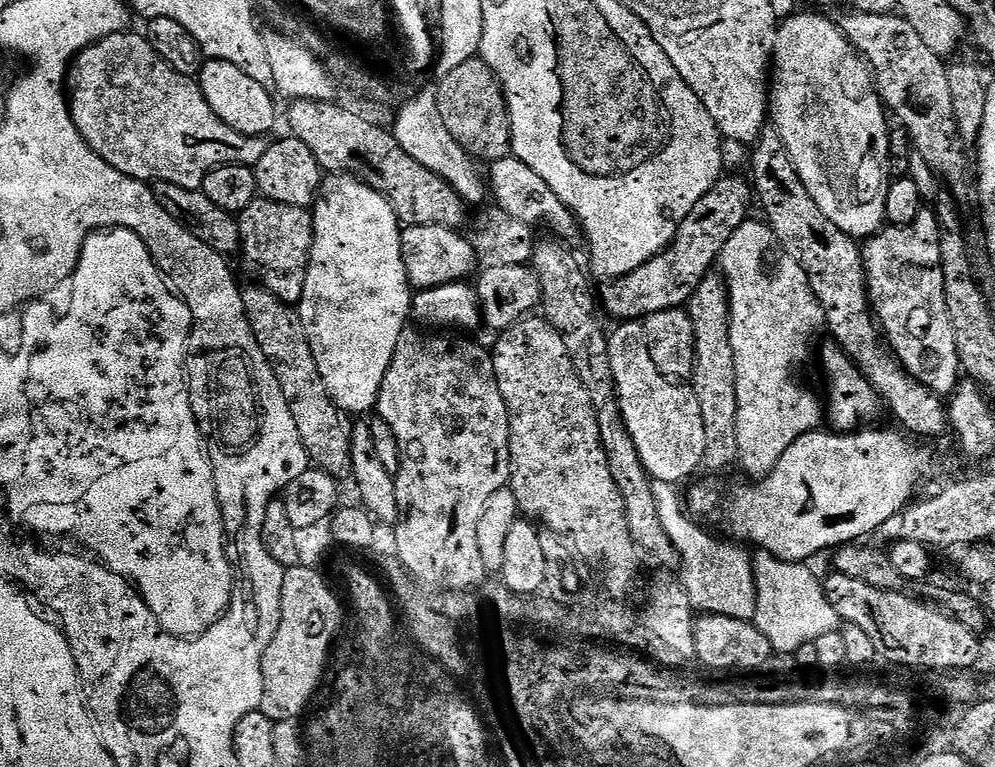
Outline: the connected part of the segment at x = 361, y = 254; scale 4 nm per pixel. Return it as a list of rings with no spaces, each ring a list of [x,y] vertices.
[[[328,174],[321,179],[320,191],[317,192],[315,201],[310,209],[312,213],[312,253],[308,259],[306,270],[306,282],[302,290],[302,298],[298,305],[298,311],[302,318],[302,326],[306,330],[306,338],[310,342],[310,350],[314,350],[314,362],[318,362],[318,374],[322,374],[322,382],[326,385],[326,394],[335,402],[341,413],[348,412],[372,412],[380,397],[382,378],[386,378],[386,370],[394,358],[394,350],[398,346],[398,338],[409,327],[412,314],[412,298],[414,289],[408,283],[406,266],[402,262],[402,246],[400,234],[402,225],[400,219],[394,214],[390,202],[378,190],[366,186],[355,176],[347,174]]]

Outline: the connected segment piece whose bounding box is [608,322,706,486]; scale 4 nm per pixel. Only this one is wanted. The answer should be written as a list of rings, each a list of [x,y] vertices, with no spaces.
[[[620,322],[615,327],[616,329],[611,329],[608,338],[608,353],[612,359],[616,396],[620,399],[620,409],[630,430],[630,438],[634,438],[634,446],[638,446],[642,466],[652,480],[680,486],[683,480],[691,481],[691,476],[696,471],[701,471],[702,454],[706,450],[706,430],[702,426],[702,410],[698,410],[698,398],[694,398],[687,383],[668,379],[658,370],[658,366],[654,366],[643,323]]]

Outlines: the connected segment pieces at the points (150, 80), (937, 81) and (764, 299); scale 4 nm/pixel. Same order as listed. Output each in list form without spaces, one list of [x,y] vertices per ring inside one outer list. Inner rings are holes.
[[[133,30],[110,34],[82,50],[72,61],[66,77],[72,121],[82,138],[114,170],[135,180],[170,182],[174,186],[199,190],[206,174],[223,164],[254,166],[266,154],[268,136],[247,136],[222,122],[191,76],[174,70],[150,46],[147,35]]]
[[[849,11],[847,15],[839,17],[840,30],[864,57],[881,102],[893,117],[900,119],[899,127],[907,130],[915,155],[926,158],[926,166],[948,183],[947,191],[953,197],[966,195],[970,192],[970,158],[964,154],[966,145],[954,118],[945,61],[918,38],[918,30],[899,14],[879,16]]]
[[[755,218],[745,220],[744,227],[734,230],[734,234],[730,238],[730,242],[726,242],[726,246],[722,250],[718,261],[719,271],[722,273],[723,279],[728,286],[728,325],[730,326],[730,346],[734,350],[734,370],[736,371],[736,390],[738,392],[738,422],[736,423],[736,445],[738,446],[738,464],[749,472],[749,477],[763,478],[774,470],[774,466],[778,466],[778,462],[782,458],[782,454],[786,454],[786,450],[790,450],[790,446],[798,438],[802,438],[807,432],[817,431],[822,424],[822,400],[815,396],[808,388],[800,385],[800,380],[796,377],[796,367],[803,362],[808,356],[808,347],[812,344],[812,339],[816,336],[819,328],[825,327],[824,311],[822,306],[816,301],[814,290],[810,290],[810,282],[806,278],[806,274],[802,270],[800,264],[796,264],[790,259],[780,258],[773,268],[768,268],[768,255],[771,254],[772,248],[774,252],[774,237],[771,228],[767,223],[758,221]]]

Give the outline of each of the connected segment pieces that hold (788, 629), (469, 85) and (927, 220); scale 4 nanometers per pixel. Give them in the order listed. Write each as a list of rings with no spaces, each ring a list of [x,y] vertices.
[[[768,552],[755,553],[753,574],[757,586],[757,606],[754,623],[766,642],[770,642],[773,653],[793,654],[800,646],[814,643],[817,633],[804,628],[804,624],[824,624],[818,628],[822,635],[835,632],[841,627],[840,616],[824,597],[821,577],[816,577],[808,567],[804,562],[779,560]]]
[[[473,58],[462,62],[462,66],[454,66],[454,70],[443,73],[439,78],[440,85],[434,88],[438,114],[442,114],[442,122],[454,136],[454,142],[461,144],[480,162],[501,160],[509,155],[512,151],[512,127],[508,103],[504,101],[500,81],[487,62]]]
[[[921,207],[918,218],[901,228],[881,227],[862,244],[868,300],[881,333],[901,368],[922,386],[944,398],[955,391],[962,376],[954,346],[954,326],[946,314],[942,282],[940,223],[931,207]]]

